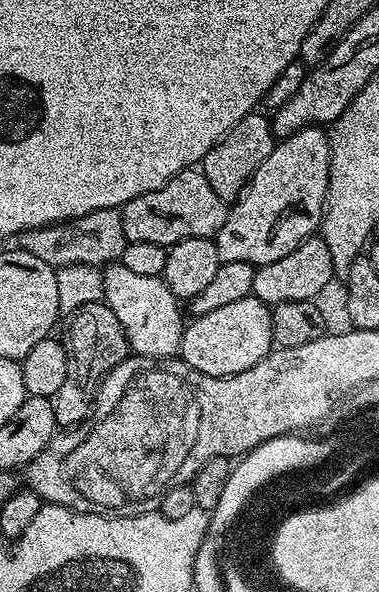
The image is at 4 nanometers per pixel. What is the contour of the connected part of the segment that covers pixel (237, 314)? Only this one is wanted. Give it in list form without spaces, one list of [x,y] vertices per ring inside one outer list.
[[[252,295],[237,299],[237,303],[229,303],[218,311],[195,317],[192,325],[190,322],[183,330],[178,356],[189,367],[214,377],[228,377],[249,371],[261,363],[261,359],[265,359],[273,348],[271,310],[272,306]]]

